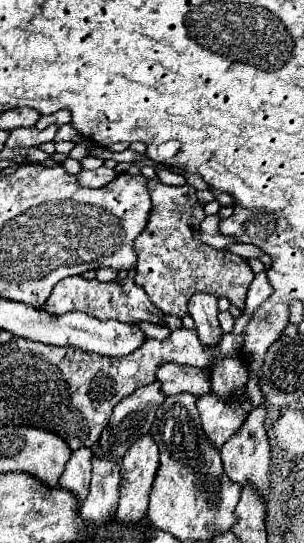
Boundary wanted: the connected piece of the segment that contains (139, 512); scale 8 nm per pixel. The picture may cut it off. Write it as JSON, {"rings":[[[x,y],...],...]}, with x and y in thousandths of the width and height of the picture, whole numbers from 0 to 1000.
{"rings":[[[497,801],[451,808],[405,842],[398,856],[398,897],[391,934],[378,959],[457,963],[477,956],[490,901],[523,860],[523,827]]]}

